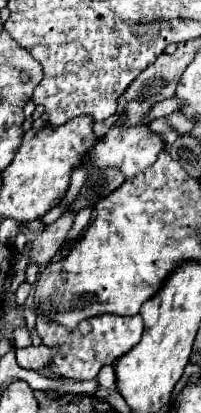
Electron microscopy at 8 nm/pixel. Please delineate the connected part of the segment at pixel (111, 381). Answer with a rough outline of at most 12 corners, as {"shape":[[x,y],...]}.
{"shape":[[104,365],[98,379],[98,389],[118,391],[112,365]]}

